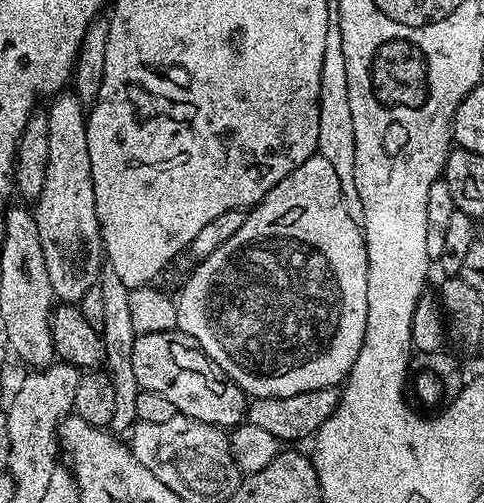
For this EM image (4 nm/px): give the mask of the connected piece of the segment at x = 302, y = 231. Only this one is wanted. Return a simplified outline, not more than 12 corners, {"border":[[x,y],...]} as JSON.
{"border":[[318,154],[200,260],[177,327],[246,396],[344,384],[367,249]]}

